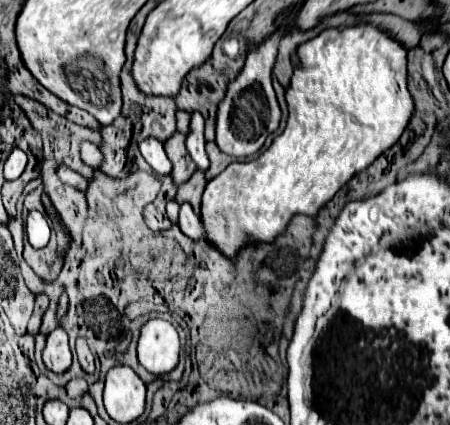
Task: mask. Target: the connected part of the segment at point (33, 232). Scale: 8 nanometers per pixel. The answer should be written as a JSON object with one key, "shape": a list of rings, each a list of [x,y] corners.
{"shape":[[[30,211],[24,225],[26,225],[26,237],[32,243],[32,247],[36,249],[46,247],[46,243],[50,241],[50,231],[52,231],[48,217],[40,211]]]}

